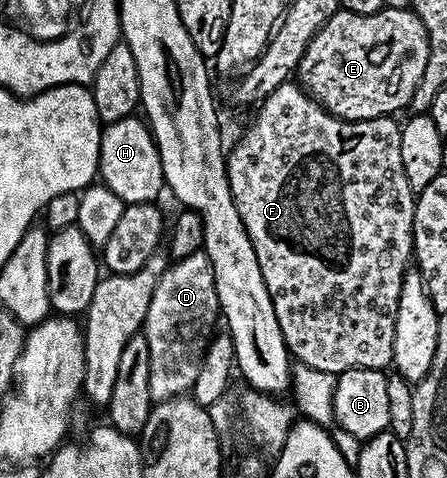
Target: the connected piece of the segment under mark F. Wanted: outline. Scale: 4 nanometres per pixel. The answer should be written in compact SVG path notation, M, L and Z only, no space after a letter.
M296 81L278 85L255 110L256 116L253 117L252 124L227 152L228 184L234 205L238 209L238 217L242 217L242 225L246 225L246 233L254 245L254 253L262 269L262 281L266 281L270 301L274 301L274 317L278 317L278 329L282 329L289 356L295 362L305 363L335 376L341 375L346 369L378 371L387 368L394 353L394 321L398 317L398 297L402 293L402 281L405 273L410 270L410 260L414 255L412 226L416 195L410 181L406 181L406 169L402 169L401 124L395 123L397 120L387 115L377 119L340 119L329 113L321 103L317 103Z

